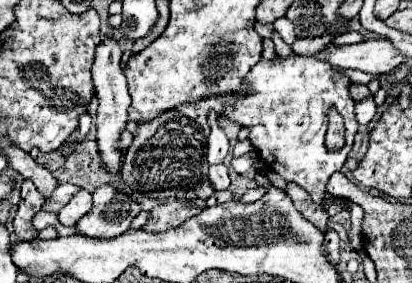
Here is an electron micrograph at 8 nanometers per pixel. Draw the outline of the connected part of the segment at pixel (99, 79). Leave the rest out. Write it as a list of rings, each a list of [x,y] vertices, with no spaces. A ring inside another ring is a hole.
[[[111,37],[103,39],[103,43],[97,47],[95,63],[93,63],[93,83],[95,83],[95,95],[99,99],[99,109],[97,109],[95,125],[97,125],[97,147],[99,147],[101,163],[113,175],[119,173],[119,169],[121,169],[123,149],[119,149],[119,139],[121,139],[121,133],[125,131],[127,121],[129,121],[127,109],[131,105],[125,73],[119,67],[119,61],[121,61],[121,49],[115,43],[115,39],[111,39]]]

